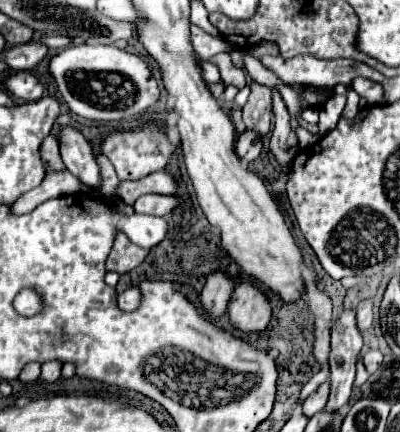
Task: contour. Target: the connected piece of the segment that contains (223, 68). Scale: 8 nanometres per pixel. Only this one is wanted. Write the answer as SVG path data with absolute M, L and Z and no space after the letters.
M217 53L217 55L213 55L209 61L219 67L221 79L223 79L227 85L235 85L237 89L243 89L243 87L247 85L247 79L245 79L243 69L233 67L233 63L231 63L231 59L229 59L229 53Z

